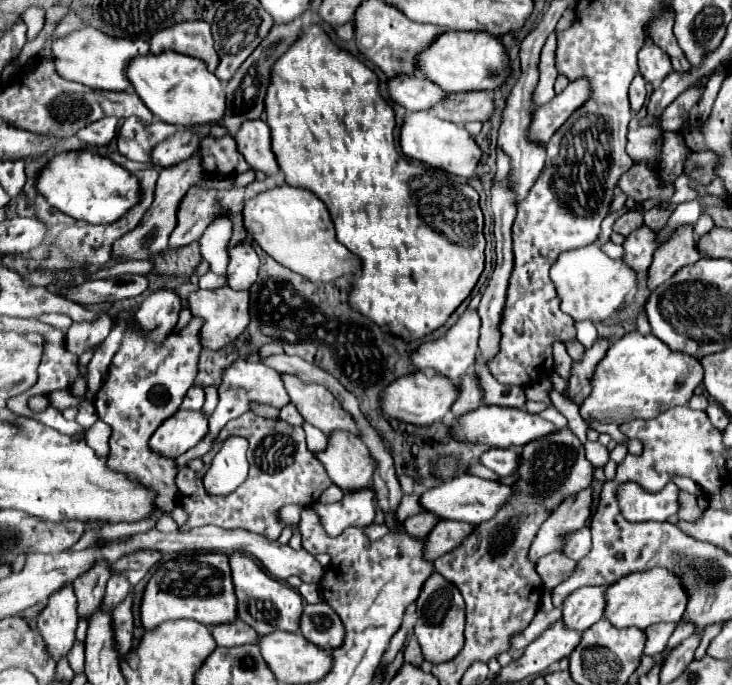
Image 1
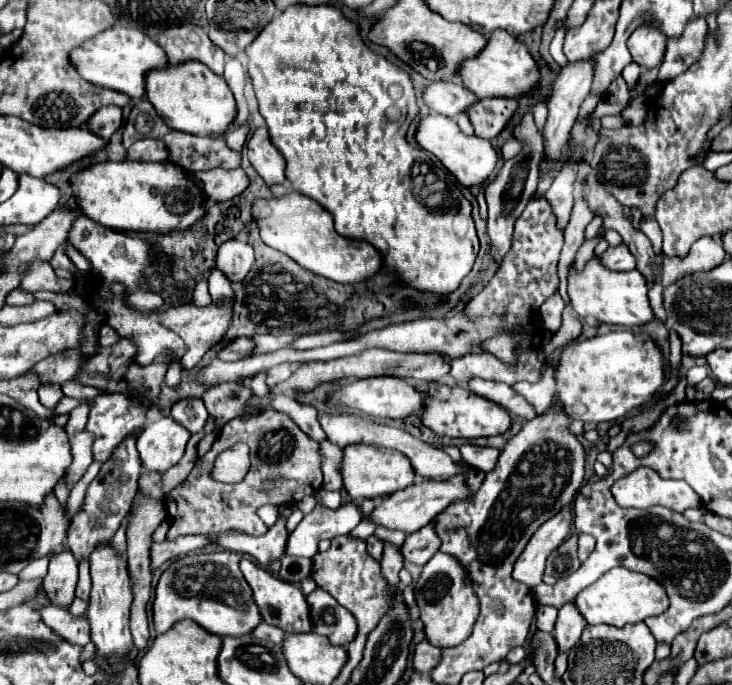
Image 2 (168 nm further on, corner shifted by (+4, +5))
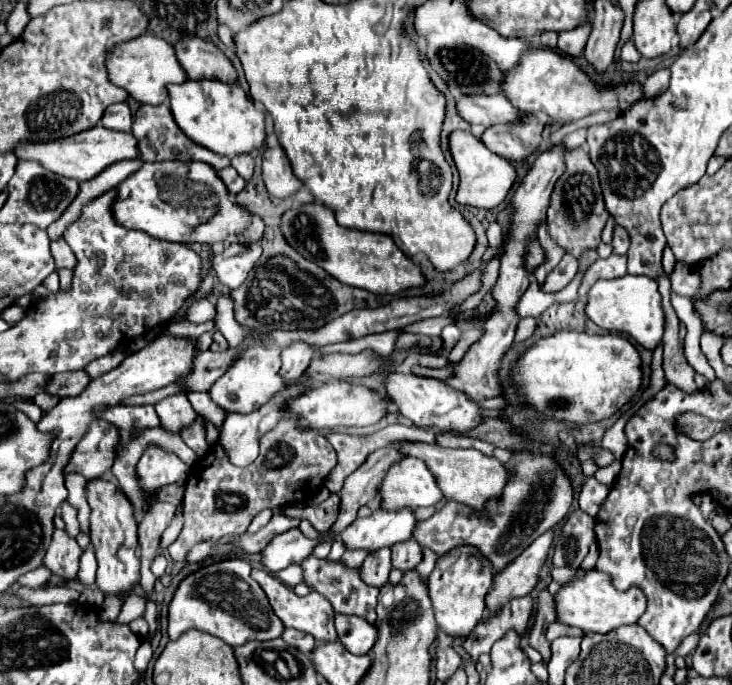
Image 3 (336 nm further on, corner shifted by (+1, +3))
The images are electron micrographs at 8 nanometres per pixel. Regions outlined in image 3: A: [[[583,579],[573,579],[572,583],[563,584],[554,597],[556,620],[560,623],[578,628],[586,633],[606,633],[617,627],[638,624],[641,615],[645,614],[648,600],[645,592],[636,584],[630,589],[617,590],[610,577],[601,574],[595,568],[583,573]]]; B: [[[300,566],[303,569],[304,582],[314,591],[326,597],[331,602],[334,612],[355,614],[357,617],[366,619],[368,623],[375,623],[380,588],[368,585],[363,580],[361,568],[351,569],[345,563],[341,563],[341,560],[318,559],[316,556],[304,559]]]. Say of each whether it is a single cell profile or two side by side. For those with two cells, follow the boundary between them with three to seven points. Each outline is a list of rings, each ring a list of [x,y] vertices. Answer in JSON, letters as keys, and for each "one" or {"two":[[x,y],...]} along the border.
{"A":"one","B":"one"}

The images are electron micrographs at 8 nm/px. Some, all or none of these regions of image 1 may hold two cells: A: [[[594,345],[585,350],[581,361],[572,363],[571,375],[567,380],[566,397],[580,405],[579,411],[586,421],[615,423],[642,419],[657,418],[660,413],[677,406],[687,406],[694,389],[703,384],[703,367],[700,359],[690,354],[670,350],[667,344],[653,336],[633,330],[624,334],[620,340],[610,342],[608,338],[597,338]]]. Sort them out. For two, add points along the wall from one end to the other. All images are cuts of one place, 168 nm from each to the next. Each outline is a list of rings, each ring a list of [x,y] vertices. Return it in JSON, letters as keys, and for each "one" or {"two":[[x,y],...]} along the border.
{"A":{"two":[[612,342],[595,366],[590,379],[591,391],[580,405]]}}

